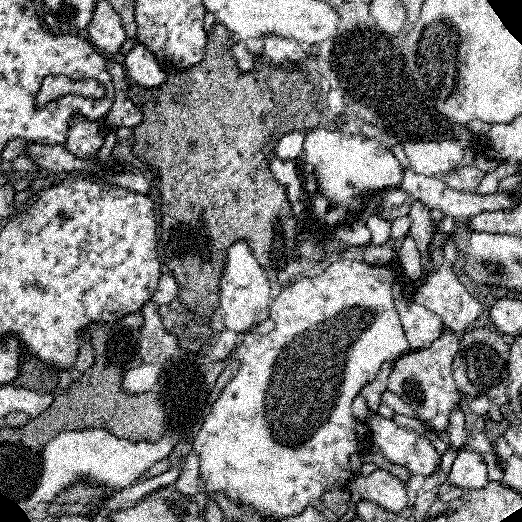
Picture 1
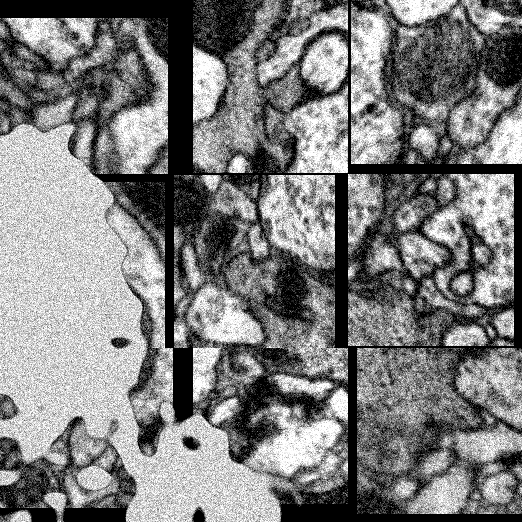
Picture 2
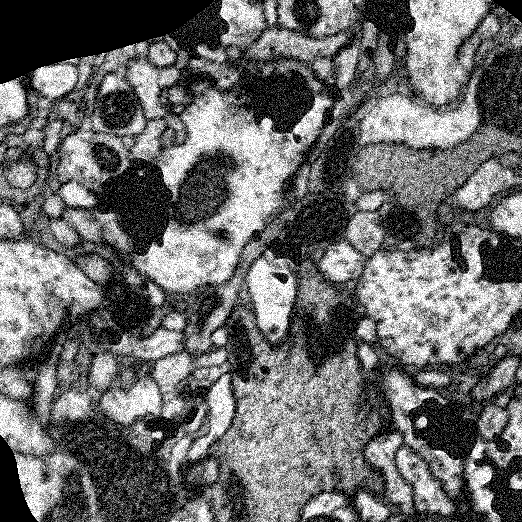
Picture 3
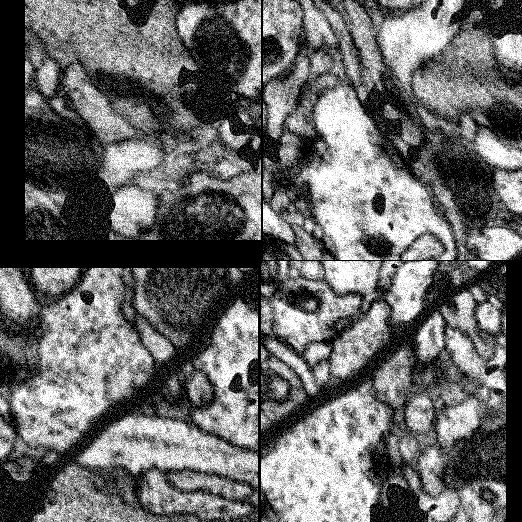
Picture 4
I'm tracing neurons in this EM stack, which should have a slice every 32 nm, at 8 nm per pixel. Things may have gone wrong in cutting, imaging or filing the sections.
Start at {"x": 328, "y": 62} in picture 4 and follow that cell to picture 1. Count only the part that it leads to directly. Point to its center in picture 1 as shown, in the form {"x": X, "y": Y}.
{"x": 214, "y": 515}

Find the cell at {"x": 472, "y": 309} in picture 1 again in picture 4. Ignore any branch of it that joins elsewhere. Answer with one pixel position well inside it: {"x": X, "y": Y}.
{"x": 322, "y": 372}

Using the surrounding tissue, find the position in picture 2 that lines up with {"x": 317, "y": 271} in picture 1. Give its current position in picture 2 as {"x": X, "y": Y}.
{"x": 217, "y": 368}

